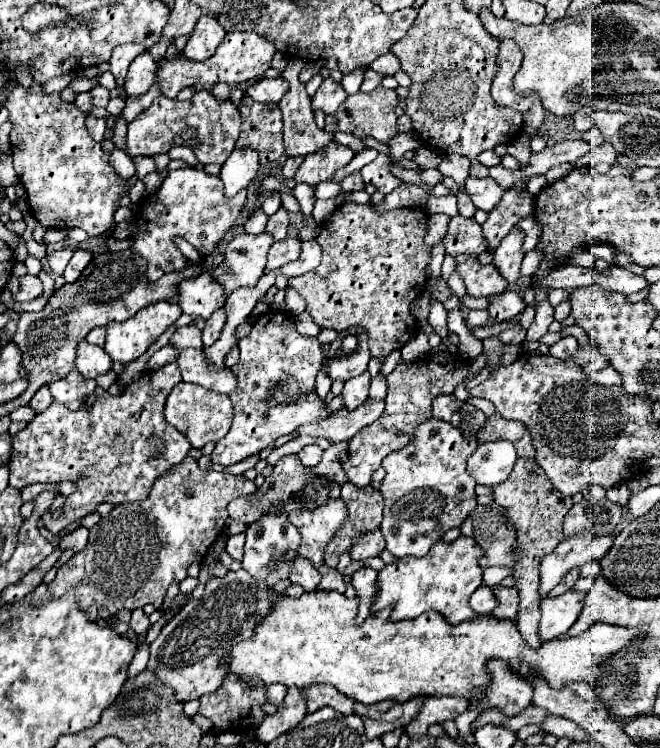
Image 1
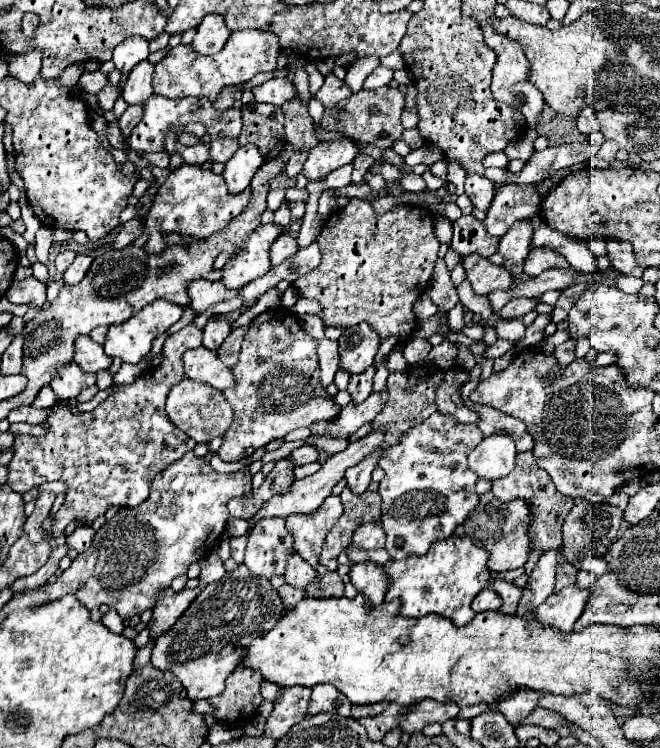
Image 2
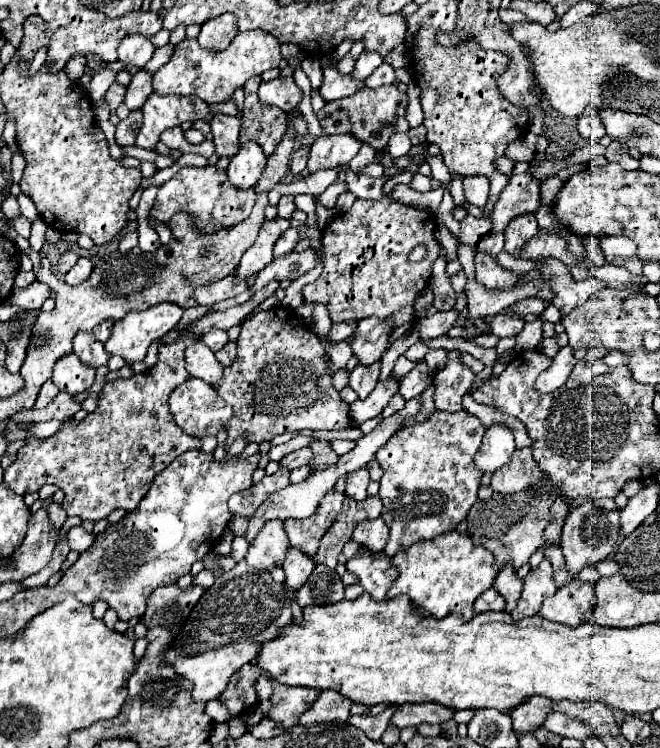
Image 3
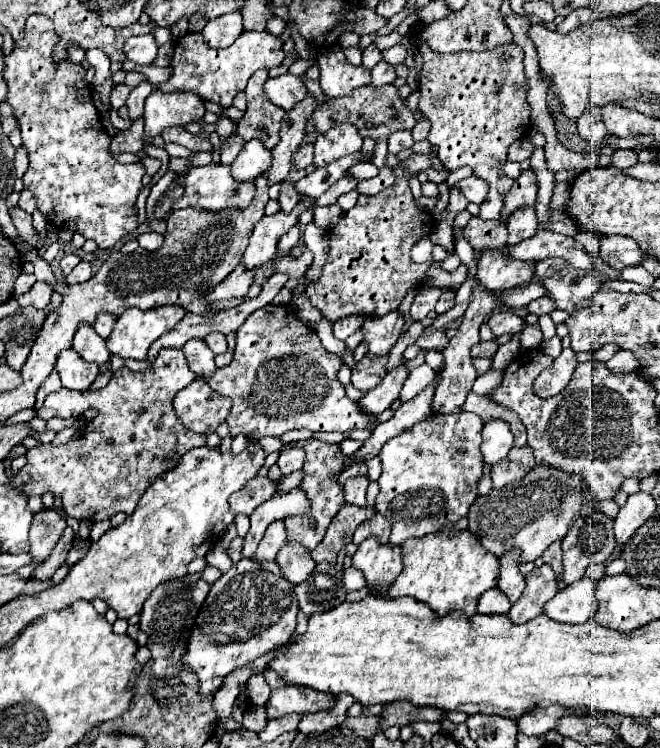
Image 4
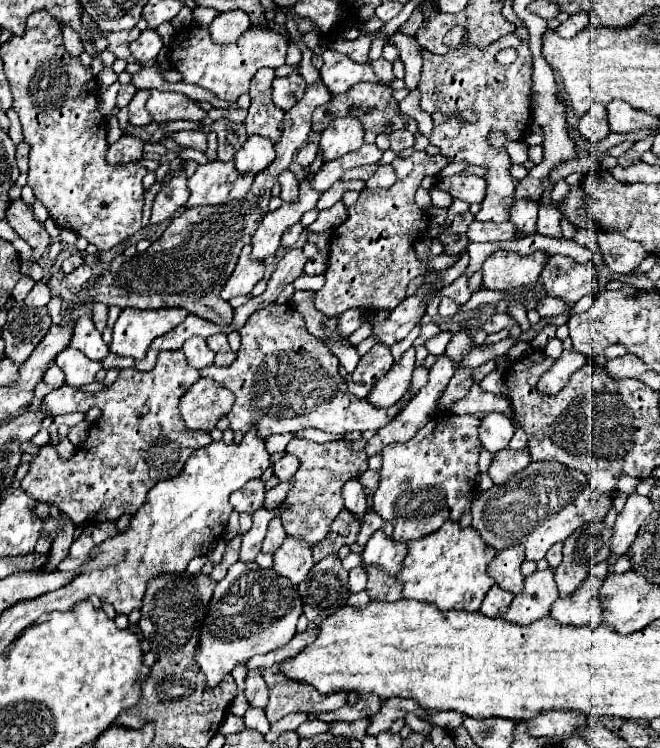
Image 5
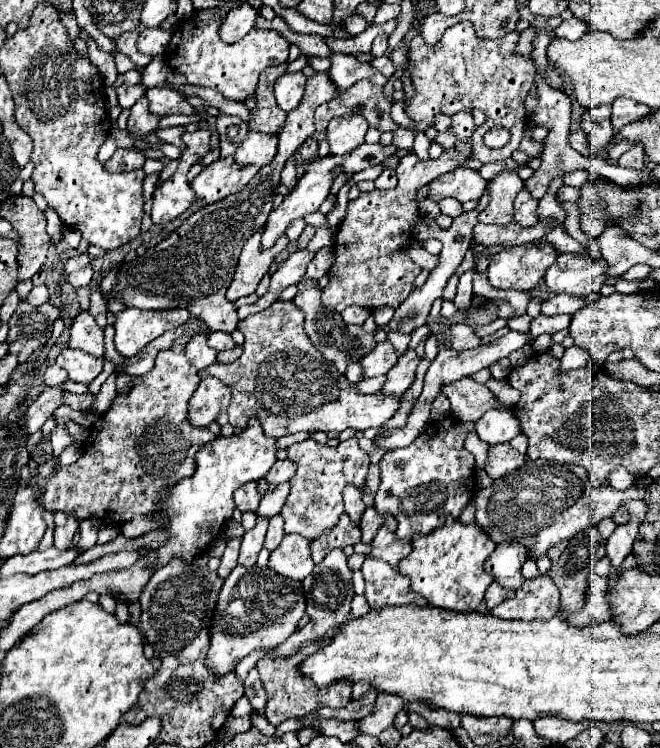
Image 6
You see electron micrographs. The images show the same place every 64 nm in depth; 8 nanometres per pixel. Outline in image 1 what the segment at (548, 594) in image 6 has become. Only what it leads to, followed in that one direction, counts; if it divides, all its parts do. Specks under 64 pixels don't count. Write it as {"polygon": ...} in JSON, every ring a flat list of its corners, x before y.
{"polygon":[[590,530,564,538,554,548,554,552,544,556,544,560,540,562,542,598,568,574,568,570,580,568,588,560,600,560,612,546,614,538,616,538,614,532,610,532,606,536,598,536,598,534,592,534]]}

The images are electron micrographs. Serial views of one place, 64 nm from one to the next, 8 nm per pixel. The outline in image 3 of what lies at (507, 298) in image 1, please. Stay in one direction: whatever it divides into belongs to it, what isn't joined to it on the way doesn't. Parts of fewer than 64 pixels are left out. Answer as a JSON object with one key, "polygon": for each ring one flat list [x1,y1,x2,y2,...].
{"polygon":[[526,298,526,300,522,300,522,302,512,304,512,306,508,308,508,312,510,312,510,314,518,314,518,316,526,316,526,314,536,314,536,316,540,316,540,312,542,312,546,306,548,306,548,304,546,304,544,300,540,300,540,298]]}

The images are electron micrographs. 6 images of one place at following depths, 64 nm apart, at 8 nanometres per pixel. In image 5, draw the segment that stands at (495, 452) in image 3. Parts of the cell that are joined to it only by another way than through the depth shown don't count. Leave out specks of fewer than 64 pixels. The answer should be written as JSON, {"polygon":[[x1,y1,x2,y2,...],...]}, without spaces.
{"polygon":[[488,414,480,424,480,442,492,456,494,452,508,448,512,434,514,434,512,422,502,414]]}

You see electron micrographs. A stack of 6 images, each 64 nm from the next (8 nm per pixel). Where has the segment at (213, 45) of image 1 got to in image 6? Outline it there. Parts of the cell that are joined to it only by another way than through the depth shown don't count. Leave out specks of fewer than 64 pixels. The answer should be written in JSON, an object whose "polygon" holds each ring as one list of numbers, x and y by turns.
{"polygon":[[242,4,234,10,230,10,226,14,226,18,220,22,220,40,232,44,236,40,240,40,242,36,248,34,248,30,252,30,254,26,254,18,256,18,256,10,250,4]]}

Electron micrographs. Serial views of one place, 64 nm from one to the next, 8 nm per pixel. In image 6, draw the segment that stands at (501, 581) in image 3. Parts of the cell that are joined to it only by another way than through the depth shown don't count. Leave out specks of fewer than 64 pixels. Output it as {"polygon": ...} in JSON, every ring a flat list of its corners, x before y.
{"polygon":[[506,542,506,544,496,546,492,556,486,560,484,568,490,576,494,576,494,580,502,588,518,590,520,584,524,584,520,568,526,562,526,558,528,558,528,554,526,554,524,546,514,544,514,542]]}

